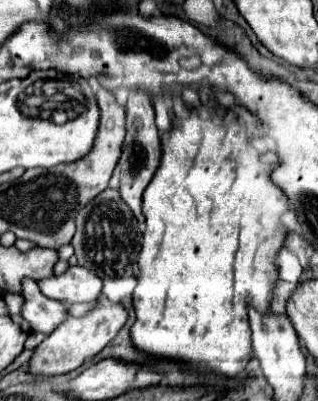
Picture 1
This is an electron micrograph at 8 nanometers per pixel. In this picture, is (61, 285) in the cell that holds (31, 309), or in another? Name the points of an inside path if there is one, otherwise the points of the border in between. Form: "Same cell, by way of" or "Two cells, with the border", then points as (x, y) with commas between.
Two cells, with the border (37, 282), (39, 291), (45, 297), (48, 297), (50, 300), (60, 301), (62, 304), (68, 304)

